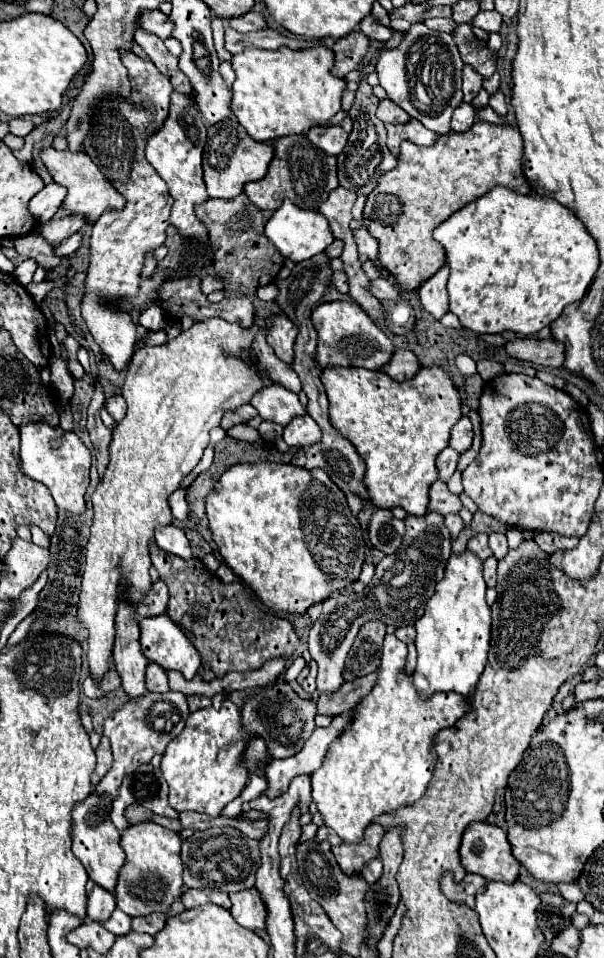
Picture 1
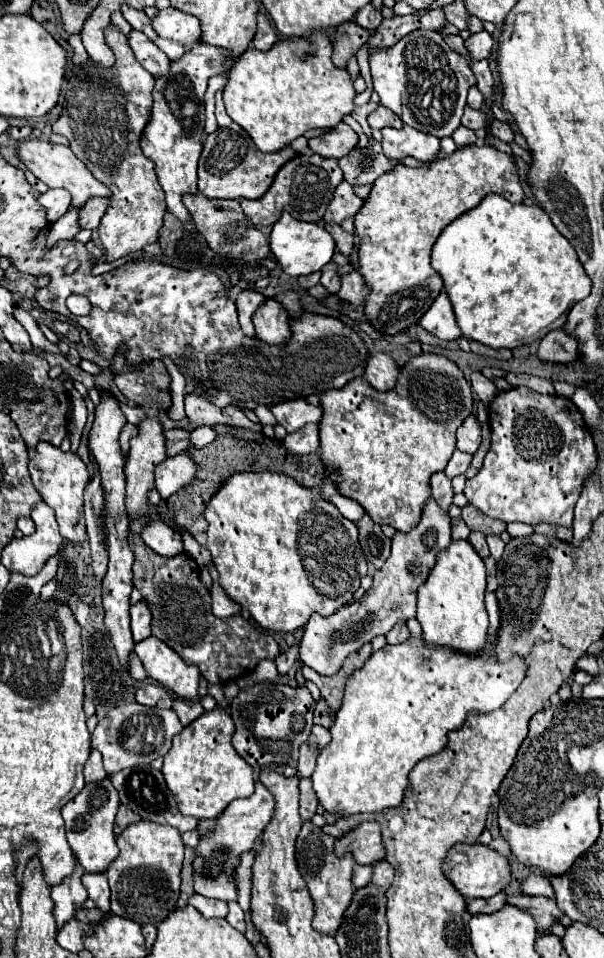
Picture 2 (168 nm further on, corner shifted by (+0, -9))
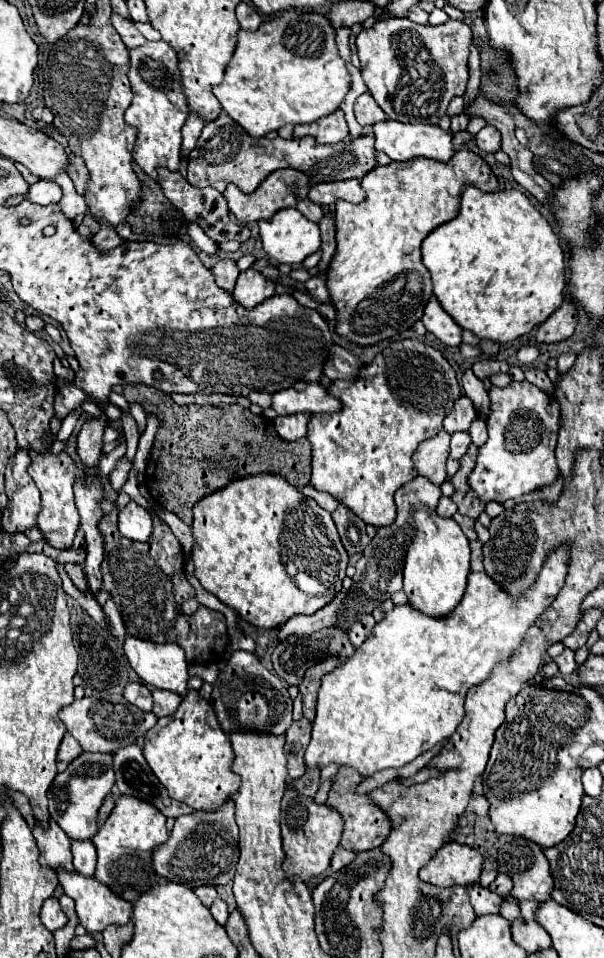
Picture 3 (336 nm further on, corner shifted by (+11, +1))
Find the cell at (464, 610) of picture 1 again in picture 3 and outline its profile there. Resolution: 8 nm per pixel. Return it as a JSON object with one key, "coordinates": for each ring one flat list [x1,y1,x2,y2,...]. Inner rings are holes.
{"coordinates":[[420,505,414,511,418,533,406,553,404,565,404,593,408,595,410,607,422,615,442,619,450,615,466,593,466,581,470,575,470,545,454,519,438,517,438,513]]}

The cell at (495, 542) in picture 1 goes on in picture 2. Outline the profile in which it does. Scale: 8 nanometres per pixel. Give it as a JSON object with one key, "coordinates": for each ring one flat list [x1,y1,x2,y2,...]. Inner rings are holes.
{"coordinates":[[489,535,489,537,487,537,487,545,489,545,491,555,493,555,495,559,501,559,501,553,503,553,503,547,505,547,505,543,501,541,501,537,499,537,499,535]]}

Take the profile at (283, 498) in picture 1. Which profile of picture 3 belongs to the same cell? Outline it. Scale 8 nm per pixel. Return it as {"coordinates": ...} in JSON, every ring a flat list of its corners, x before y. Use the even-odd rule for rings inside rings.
{"coordinates":[[262,473,234,479,234,483,228,483,224,489,206,495,194,505,192,531,196,539,192,549,192,561,196,565,194,575,200,585,256,627,280,627,294,615,312,615,328,605,342,589,348,553,340,541,332,513,278,475],[302,575,308,575,310,581,320,585,308,589,308,583,302,583,302,587,298,587,296,577]]}

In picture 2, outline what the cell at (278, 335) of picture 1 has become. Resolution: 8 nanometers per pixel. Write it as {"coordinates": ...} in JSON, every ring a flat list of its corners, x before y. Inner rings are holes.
{"coordinates":[[265,299,265,303,257,307,253,313,253,325,257,337,269,345,281,345,289,339,289,317,275,299]]}

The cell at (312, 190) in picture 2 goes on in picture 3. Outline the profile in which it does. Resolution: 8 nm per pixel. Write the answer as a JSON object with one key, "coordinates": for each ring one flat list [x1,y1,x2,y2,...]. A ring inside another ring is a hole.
{"coordinates":[[278,169,270,173,254,193,244,195,242,191,238,191,236,185,228,185,224,191,224,197,228,201,230,211,236,215,236,219,240,223,250,223,250,221,260,221,260,219,270,219,278,209,296,207,298,201,308,197,308,191,310,191,310,179,306,173,298,169]]}

